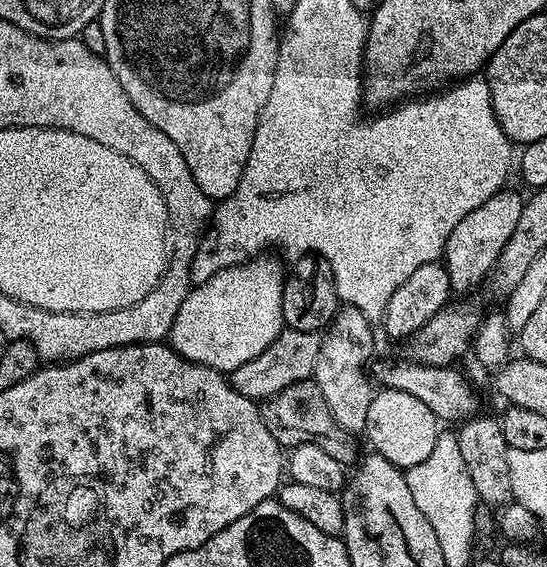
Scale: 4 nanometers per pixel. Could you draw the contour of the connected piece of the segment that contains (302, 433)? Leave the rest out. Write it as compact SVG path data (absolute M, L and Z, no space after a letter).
M312 379L283 387L283 391L260 402L259 408L267 431L271 431L273 438L283 447L315 443L315 447L323 447L323 451L327 451L327 455L331 455L331 459L335 459L340 465L349 467L358 460L358 438L335 423L331 407L327 407L327 399L323 399L323 391L319 391Z

